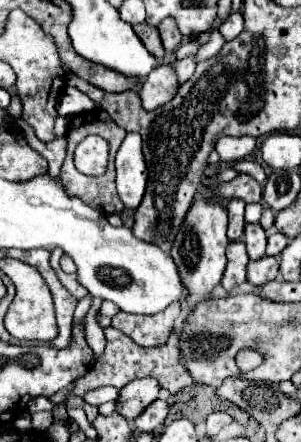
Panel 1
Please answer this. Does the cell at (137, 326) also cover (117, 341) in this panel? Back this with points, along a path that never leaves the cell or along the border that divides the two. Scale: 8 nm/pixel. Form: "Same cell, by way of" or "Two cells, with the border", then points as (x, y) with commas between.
Two cells, with the border (112, 325), (112, 328), (121, 330), (132, 338), (136, 344), (146, 348), (164, 346), (171, 334), (173, 334), (174, 328), (178, 327)

